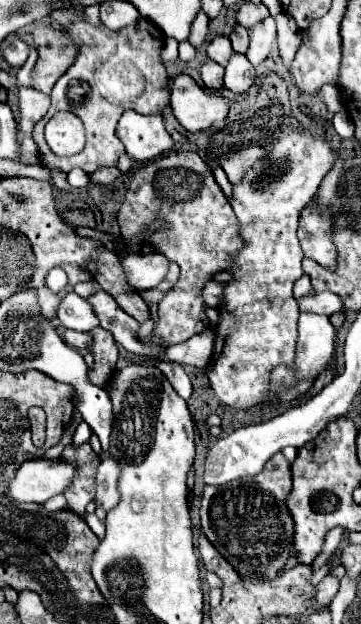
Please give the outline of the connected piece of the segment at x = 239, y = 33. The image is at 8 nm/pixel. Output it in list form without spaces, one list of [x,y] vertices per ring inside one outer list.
[[[237,25],[233,29],[233,33],[229,35],[229,39],[231,39],[231,45],[233,45],[233,51],[235,53],[241,53],[241,55],[247,53],[247,49],[249,49],[249,35],[247,35],[247,29],[245,27]]]

